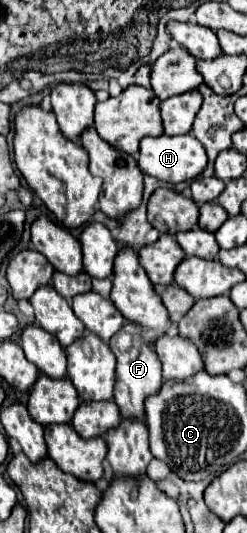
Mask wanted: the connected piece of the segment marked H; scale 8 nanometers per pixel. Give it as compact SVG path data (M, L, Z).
M158 135L158 137L144 137L140 141L140 159L138 165L144 173L168 181L168 183L180 183L180 181L192 181L196 179L204 167L206 167L206 151L200 145L198 139L192 135Z

